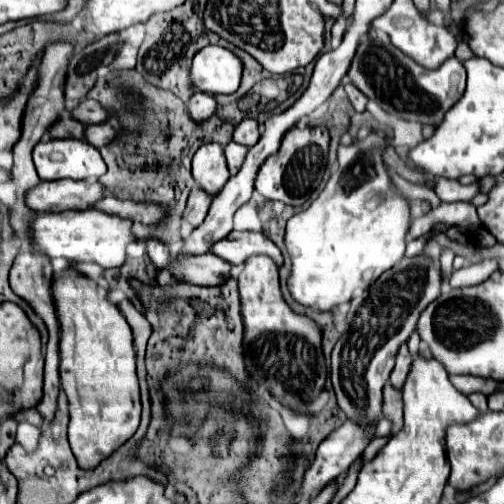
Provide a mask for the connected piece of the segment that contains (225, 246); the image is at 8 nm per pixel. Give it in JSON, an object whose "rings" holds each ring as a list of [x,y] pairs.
{"rings":[[[232,230],[226,238],[212,244],[210,252],[216,254],[218,258],[230,262],[230,264],[242,264],[254,254],[270,256],[278,266],[282,264],[280,250],[262,232],[238,232],[238,230]]]}

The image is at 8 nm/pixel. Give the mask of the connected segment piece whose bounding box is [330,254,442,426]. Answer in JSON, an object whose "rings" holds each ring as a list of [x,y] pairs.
{"rings":[[[426,256],[402,258],[386,270],[368,290],[350,300],[346,334],[332,352],[332,386],[338,408],[350,422],[376,426],[382,418],[382,388],[394,368],[394,356],[402,342],[414,332],[418,316],[440,294],[442,278],[438,264]]]}

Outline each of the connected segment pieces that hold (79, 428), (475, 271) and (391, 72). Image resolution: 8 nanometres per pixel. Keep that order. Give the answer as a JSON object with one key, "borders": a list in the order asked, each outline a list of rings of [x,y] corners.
{"borders":[[[[74,270],[62,272],[52,284],[52,296],[60,320],[60,378],[62,390],[70,406],[68,440],[76,460],[82,468],[94,468],[100,460],[108,458],[120,444],[124,444],[140,424],[140,392],[134,364],[132,330],[120,310],[106,300],[106,290],[94,280],[78,276]]],[[[492,260],[482,262],[482,264],[474,264],[474,266],[464,266],[452,273],[449,284],[452,288],[476,286],[476,284],[482,284],[484,280],[488,280],[494,270],[496,270],[496,264]]],[[[364,38],[360,42],[356,56],[350,64],[348,78],[362,94],[374,100],[384,112],[402,120],[414,120],[422,124],[440,124],[444,114],[458,102],[458,98],[466,90],[466,70],[456,56],[448,58],[436,70],[428,70],[412,62],[412,58],[408,58],[390,42],[372,38]]]]}

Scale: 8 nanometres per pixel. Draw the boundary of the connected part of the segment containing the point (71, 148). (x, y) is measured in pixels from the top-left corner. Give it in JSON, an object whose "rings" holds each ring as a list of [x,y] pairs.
{"rings":[[[42,140],[34,148],[40,180],[98,180],[106,172],[100,152],[84,140]]]}

